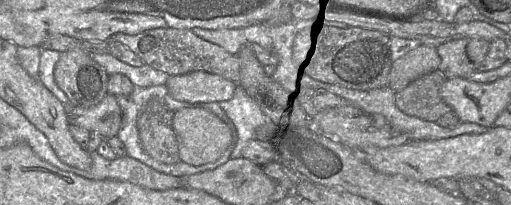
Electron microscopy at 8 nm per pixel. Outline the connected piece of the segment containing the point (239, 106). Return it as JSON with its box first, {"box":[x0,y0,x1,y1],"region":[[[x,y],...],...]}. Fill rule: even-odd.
{"box":[219,85,266,157],"region":[[[239,85],[232,98],[219,102],[219,106],[235,125],[235,149],[231,157],[241,157],[244,145],[255,138],[255,131],[266,121],[266,116],[259,105]]]}

